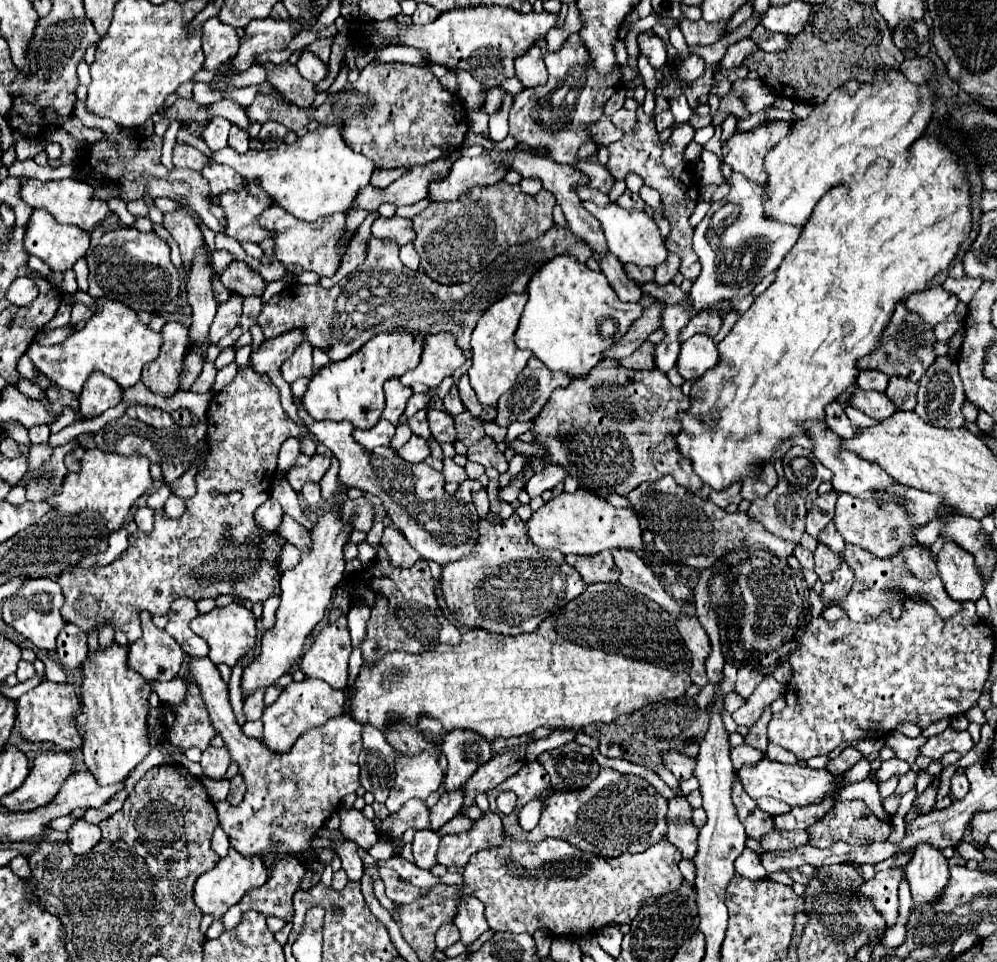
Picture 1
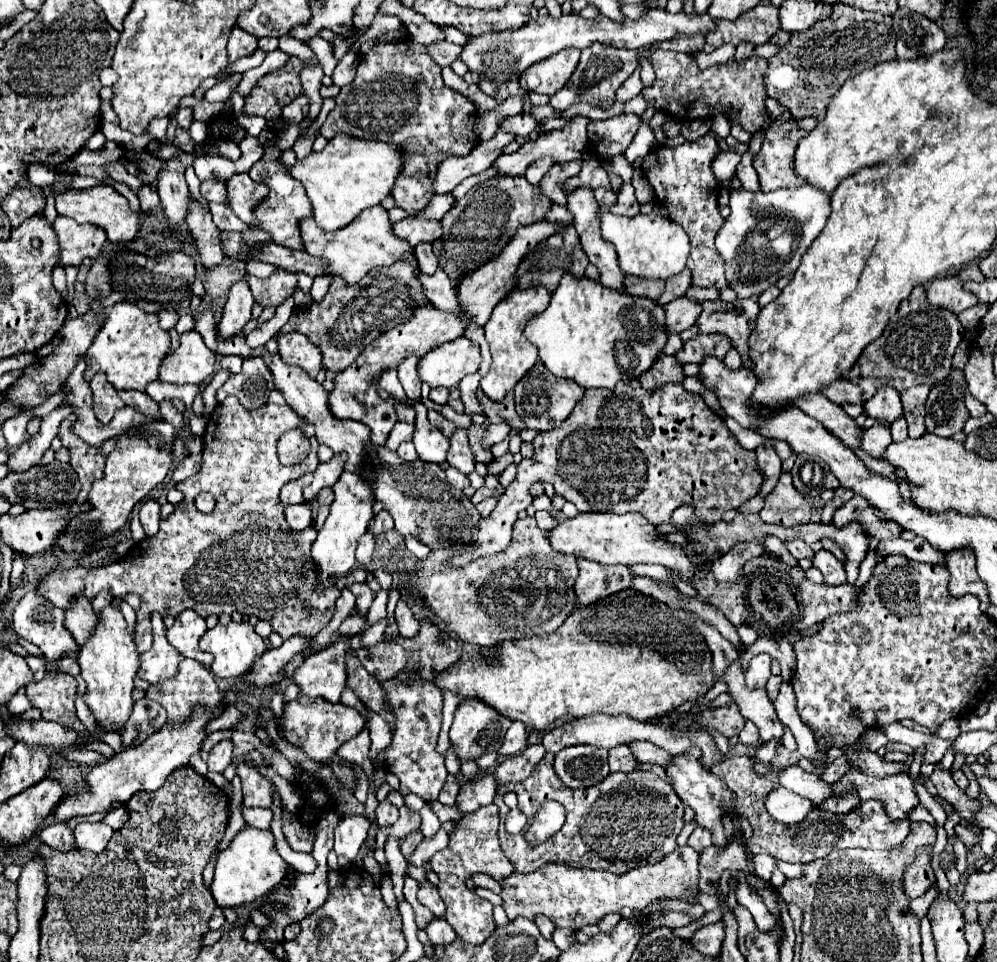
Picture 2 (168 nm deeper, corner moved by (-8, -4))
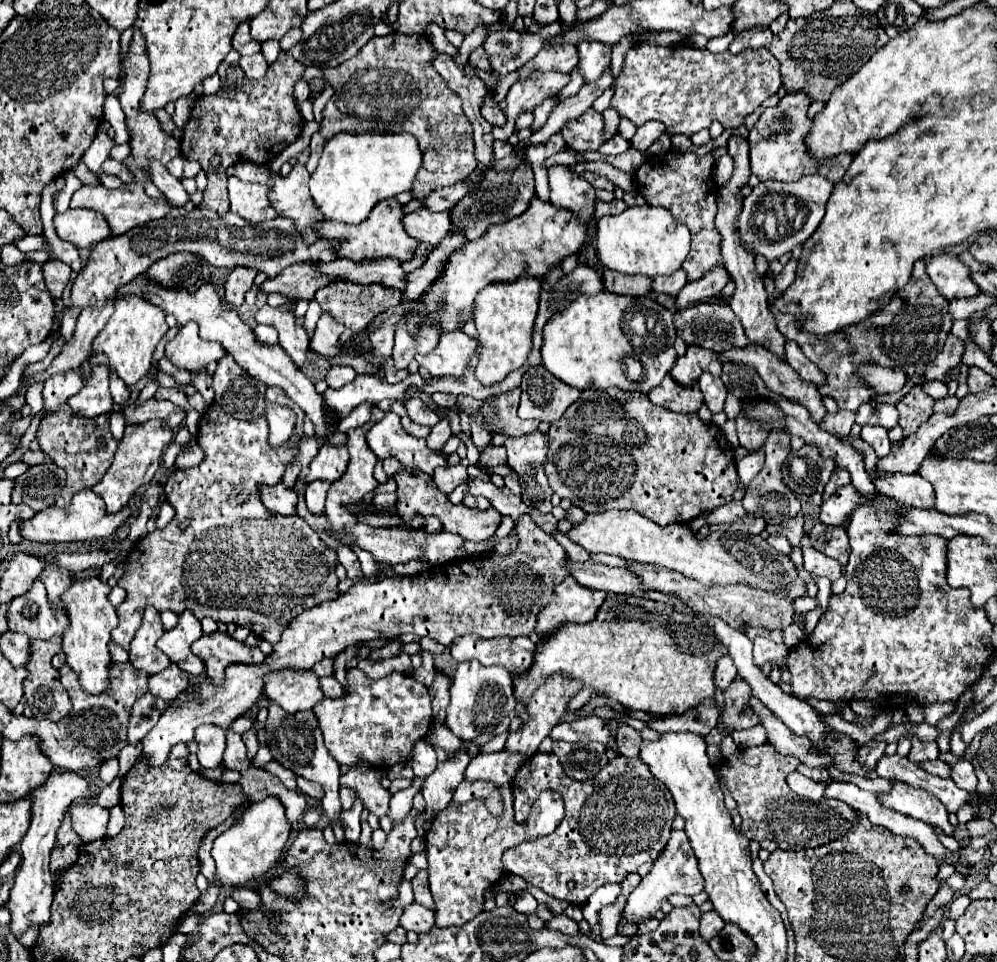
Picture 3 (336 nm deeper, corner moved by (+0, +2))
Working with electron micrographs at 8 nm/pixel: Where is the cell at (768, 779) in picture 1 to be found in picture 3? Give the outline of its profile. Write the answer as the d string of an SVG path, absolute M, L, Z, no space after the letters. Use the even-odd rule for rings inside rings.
M894 782L892 792L878 794L878 800L894 812L912 816L942 830L946 836L952 836L954 832L954 826L948 822L948 810L934 794L926 790L908 786L904 782Z

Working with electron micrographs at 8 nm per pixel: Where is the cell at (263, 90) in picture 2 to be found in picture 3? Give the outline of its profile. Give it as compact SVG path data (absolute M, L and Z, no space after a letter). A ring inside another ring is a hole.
M280 52L278 60L268 68L264 78L248 80L240 66L234 64L226 70L226 80L230 86L222 84L216 94L202 94L200 98L196 98L192 114L184 126L180 154L186 160L200 162L202 170L208 176L208 188L204 190L204 198L198 208L226 214L226 168L242 160L252 164L268 164L278 156L278 152L298 140L298 134L304 128L304 118L294 98L294 84L302 78L302 74L304 66L286 52ZM216 152L222 156L220 170L214 170L210 166L210 158Z

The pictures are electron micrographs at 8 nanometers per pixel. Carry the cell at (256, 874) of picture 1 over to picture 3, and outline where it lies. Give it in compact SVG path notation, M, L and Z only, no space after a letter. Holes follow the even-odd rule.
M264 798L262 802L252 802L242 818L222 832L214 840L212 858L216 860L216 872L224 886L242 886L248 880L276 868L282 860L282 850L288 842L292 826L288 826L284 804L278 798Z

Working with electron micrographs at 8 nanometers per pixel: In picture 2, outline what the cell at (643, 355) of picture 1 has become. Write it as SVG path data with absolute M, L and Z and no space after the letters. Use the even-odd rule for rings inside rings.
M660 354L660 360L656 360L656 364L652 364L652 368L644 372L644 376L640 376L640 384L644 384L646 390L654 390L664 382L682 382L682 380L684 380L682 366L676 364L674 356L666 354Z

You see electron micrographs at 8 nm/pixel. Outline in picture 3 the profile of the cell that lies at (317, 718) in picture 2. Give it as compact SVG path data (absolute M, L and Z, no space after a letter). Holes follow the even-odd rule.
M352 668L346 674L346 682L348 682L348 690L332 700L332 698L324 698L322 702L318 702L312 710L318 716L324 740L326 740L326 748L332 754L332 758L338 764L346 764L346 766L354 766L354 762L364 760L372 766L394 766L400 760L404 760L406 756L412 754L412 746L426 738L430 726L432 726L432 708L430 708L430 694L428 688L420 682L414 680L412 674L400 674L400 672L390 672L388 676L370 682L364 672L360 668Z

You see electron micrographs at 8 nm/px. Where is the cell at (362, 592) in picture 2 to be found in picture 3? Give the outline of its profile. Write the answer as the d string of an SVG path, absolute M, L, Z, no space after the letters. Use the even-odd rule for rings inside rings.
M336 544L334 550L338 554L338 562L346 568L348 578L358 578L362 574L362 570L360 570L360 562L358 562L358 556L354 554L354 550L346 544Z

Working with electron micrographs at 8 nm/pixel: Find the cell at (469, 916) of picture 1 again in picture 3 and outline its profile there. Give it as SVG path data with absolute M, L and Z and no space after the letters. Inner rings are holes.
M510 786L500 788L504 796L504 816L492 818L480 800L472 800L456 806L450 802L442 812L432 818L432 826L426 832L426 852L428 852L428 880L430 892L436 902L436 926L462 926L484 910L484 892L493 886L502 874L502 854L504 850L520 844L522 840L546 836L564 818L562 796L554 790L544 790L536 802L536 810L530 814L526 824L514 822L512 810L512 790Z

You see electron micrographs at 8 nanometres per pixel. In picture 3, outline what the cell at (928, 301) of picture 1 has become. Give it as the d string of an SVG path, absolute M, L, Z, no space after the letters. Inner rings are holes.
M954 254L932 256L926 264L926 274L938 292L948 298L972 298L980 288L970 278L970 268Z

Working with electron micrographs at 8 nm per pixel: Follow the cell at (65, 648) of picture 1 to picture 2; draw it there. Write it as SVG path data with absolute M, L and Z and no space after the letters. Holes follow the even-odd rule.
M76 598L72 602L72 608L66 610L66 628L74 636L78 648L82 648L88 642L88 636L92 634L94 626L96 626L96 614L92 610L90 600Z

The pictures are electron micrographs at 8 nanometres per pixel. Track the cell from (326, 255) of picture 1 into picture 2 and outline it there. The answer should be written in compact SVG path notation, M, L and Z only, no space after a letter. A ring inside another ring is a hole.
M382 206L366 208L352 224L348 224L348 228L340 228L340 232L324 232L314 224L312 218L300 220L298 230L304 242L304 250L326 262L328 276L338 276L342 280L348 280L348 284L360 282L366 272L378 266L394 264L406 250L412 250L406 240L394 236L388 212Z

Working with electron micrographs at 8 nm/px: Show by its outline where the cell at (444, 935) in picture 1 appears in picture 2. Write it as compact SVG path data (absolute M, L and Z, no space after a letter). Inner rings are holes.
M434 918L428 926L426 926L426 934L430 938L432 944L452 944L452 940L456 940L456 930L444 920L444 918Z

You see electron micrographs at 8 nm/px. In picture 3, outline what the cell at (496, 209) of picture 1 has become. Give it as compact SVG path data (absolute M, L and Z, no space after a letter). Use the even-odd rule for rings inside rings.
M522 162L512 172L498 172L490 170L482 182L482 188L476 190L470 196L464 196L454 208L452 208L452 230L464 232L466 240L480 238L490 224L508 222L514 216L520 216L526 208L530 198L534 196L534 174L528 162Z

